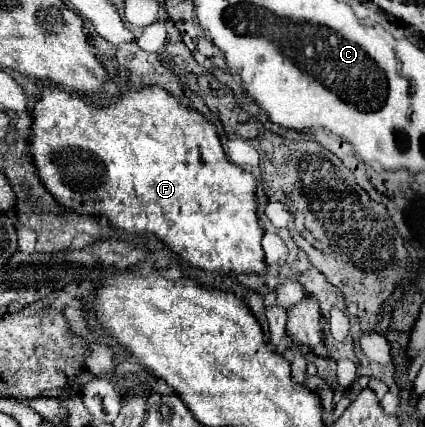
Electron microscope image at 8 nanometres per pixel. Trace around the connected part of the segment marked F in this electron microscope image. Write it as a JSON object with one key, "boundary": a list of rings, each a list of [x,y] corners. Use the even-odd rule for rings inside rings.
{"boundary":[[[46,86],[42,94],[36,100],[34,106],[34,124],[32,124],[32,162],[38,170],[38,176],[42,184],[52,192],[52,196],[64,204],[66,208],[74,210],[76,214],[88,214],[88,216],[104,216],[110,220],[110,224],[120,232],[134,232],[134,234],[152,234],[160,242],[164,242],[174,254],[178,254],[188,266],[200,268],[206,272],[222,270],[222,272],[238,272],[238,274],[266,274],[266,262],[264,262],[264,250],[262,250],[262,228],[258,226],[256,216],[256,182],[254,176],[240,166],[226,160],[226,152],[220,144],[220,138],[216,134],[216,128],[204,120],[202,114],[196,110],[190,110],[182,106],[174,96],[170,96],[160,86],[148,86],[140,88],[136,92],[128,92],[116,100],[116,104],[98,108],[82,100],[82,96],[70,94],[66,90],[60,90],[58,86]]]}

